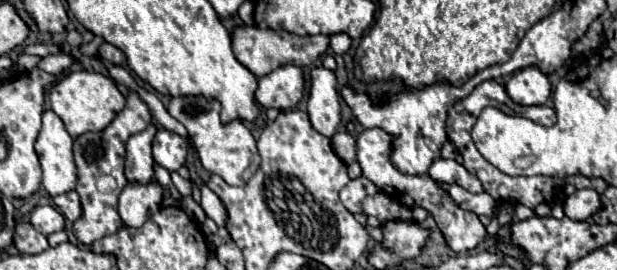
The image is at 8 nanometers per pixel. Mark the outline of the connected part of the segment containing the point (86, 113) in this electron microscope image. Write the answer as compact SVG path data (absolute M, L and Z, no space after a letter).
M70 71L50 89L52 111L64 121L70 137L78 137L88 131L102 131L110 121L124 109L124 95L118 91L116 83L110 77L104 77L94 71Z

